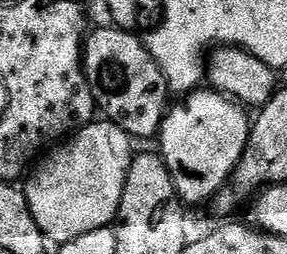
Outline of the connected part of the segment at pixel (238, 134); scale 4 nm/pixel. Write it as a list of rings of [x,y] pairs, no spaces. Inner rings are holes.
[[[196,89],[180,99],[183,100],[168,110],[159,126],[157,151],[163,156],[163,164],[169,169],[173,185],[184,204],[207,205],[234,175],[251,136],[252,120],[234,99],[217,91]]]

